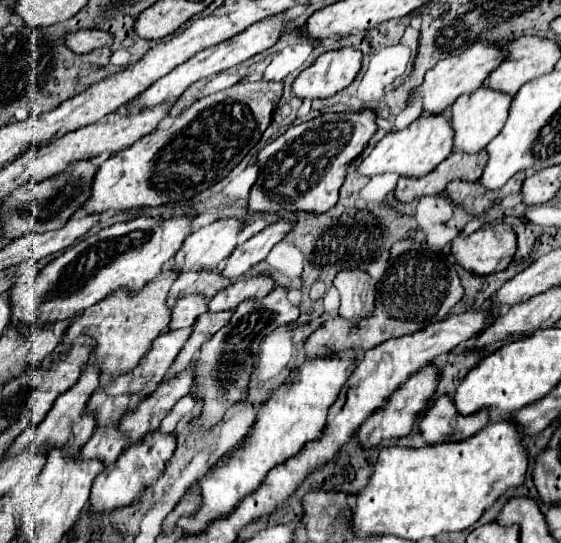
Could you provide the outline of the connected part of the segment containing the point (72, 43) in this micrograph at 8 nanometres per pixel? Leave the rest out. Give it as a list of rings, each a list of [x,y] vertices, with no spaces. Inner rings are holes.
[[[83,29],[83,31],[73,31],[65,35],[65,45],[73,51],[73,53],[89,53],[91,49],[109,45],[113,39],[107,31],[99,31],[99,29]]]

